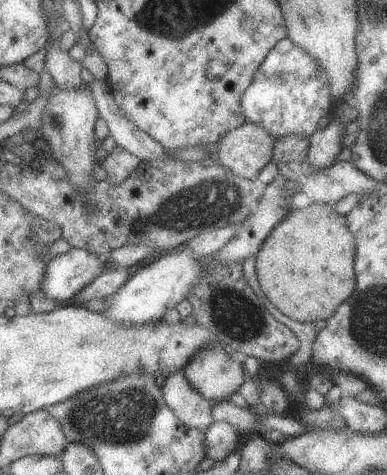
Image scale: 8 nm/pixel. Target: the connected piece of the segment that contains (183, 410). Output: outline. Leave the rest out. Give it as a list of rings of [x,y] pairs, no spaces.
[[[184,371],[166,378],[162,389],[166,394],[167,403],[188,426],[207,431],[217,422],[213,413],[216,403],[195,389]]]

